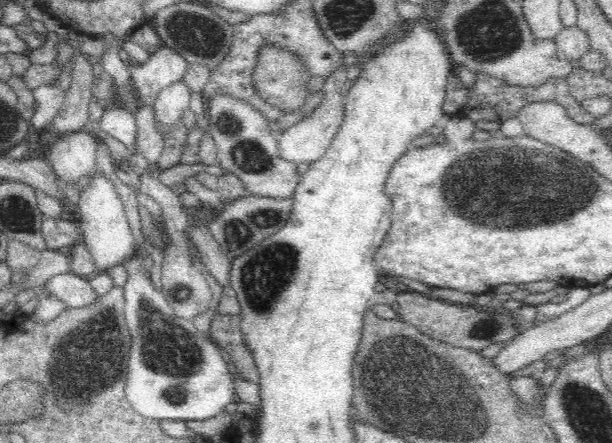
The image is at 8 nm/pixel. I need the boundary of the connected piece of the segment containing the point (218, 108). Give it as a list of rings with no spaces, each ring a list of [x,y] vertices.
[[[219,91],[209,99],[205,97],[205,109],[207,119],[211,121],[211,137],[217,145],[221,169],[235,175],[245,185],[247,195],[275,199],[293,197],[293,191],[299,185],[301,177],[297,175],[295,165],[279,159],[277,135],[269,131],[267,117],[255,107],[251,107],[251,103],[245,103],[243,99]]]

